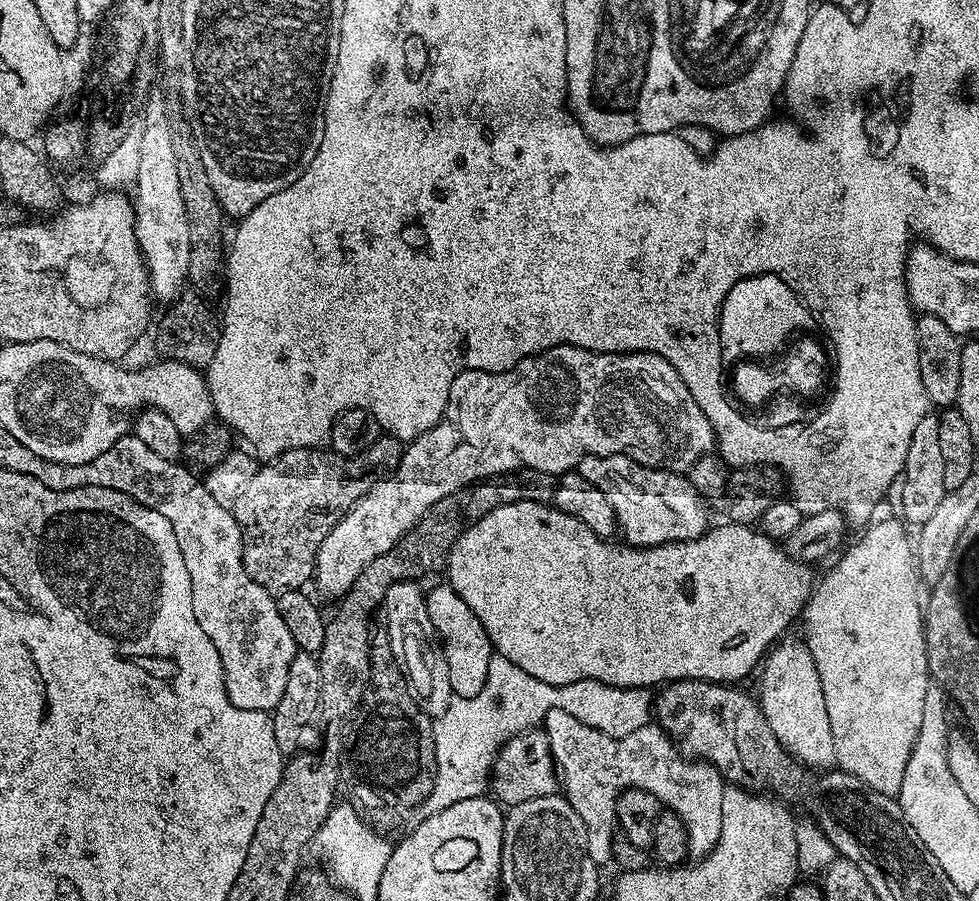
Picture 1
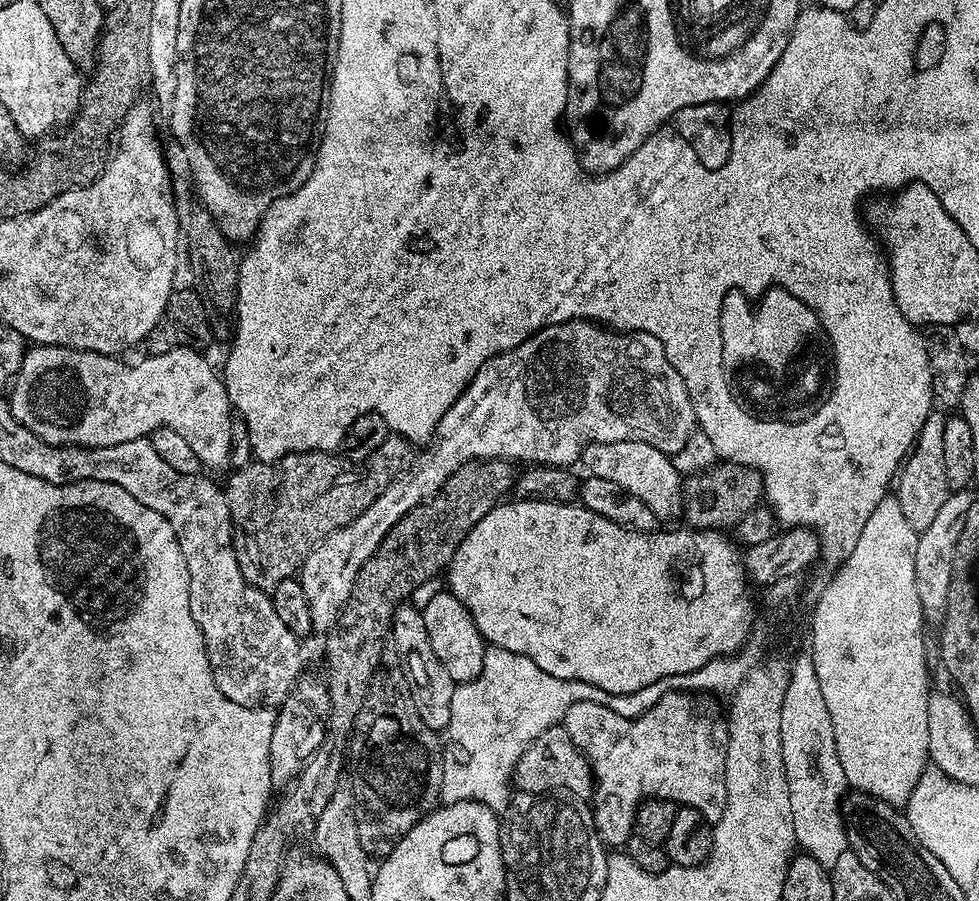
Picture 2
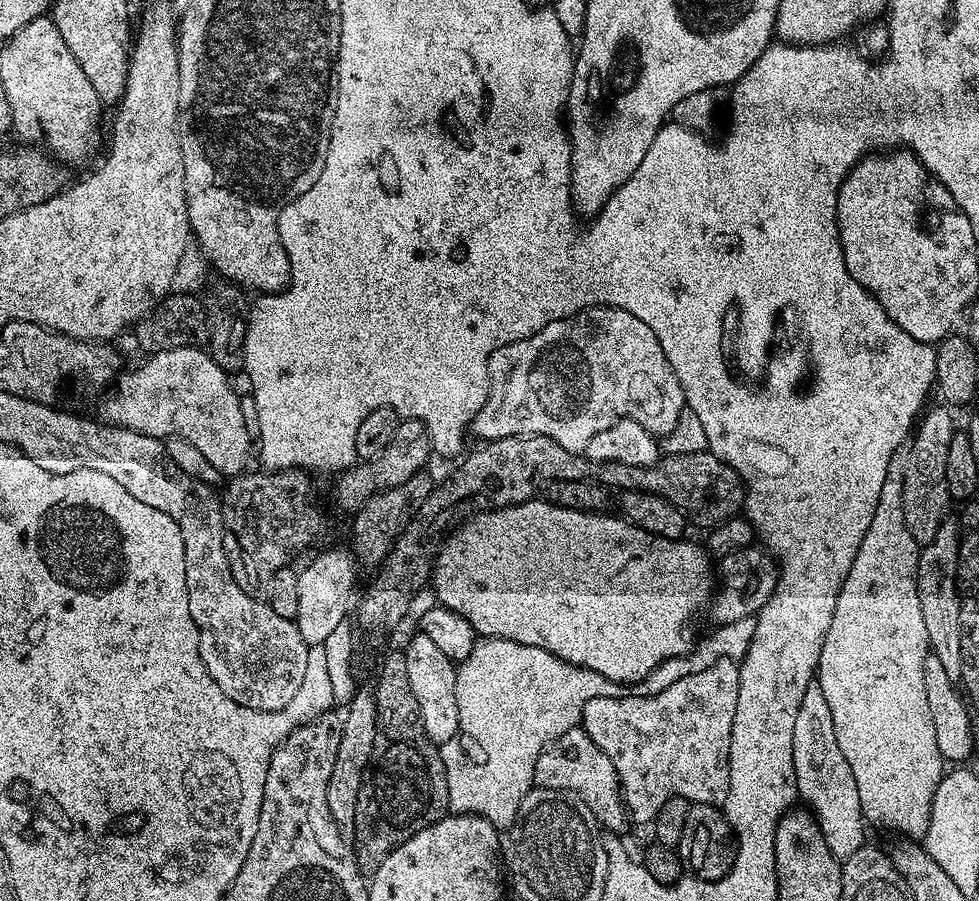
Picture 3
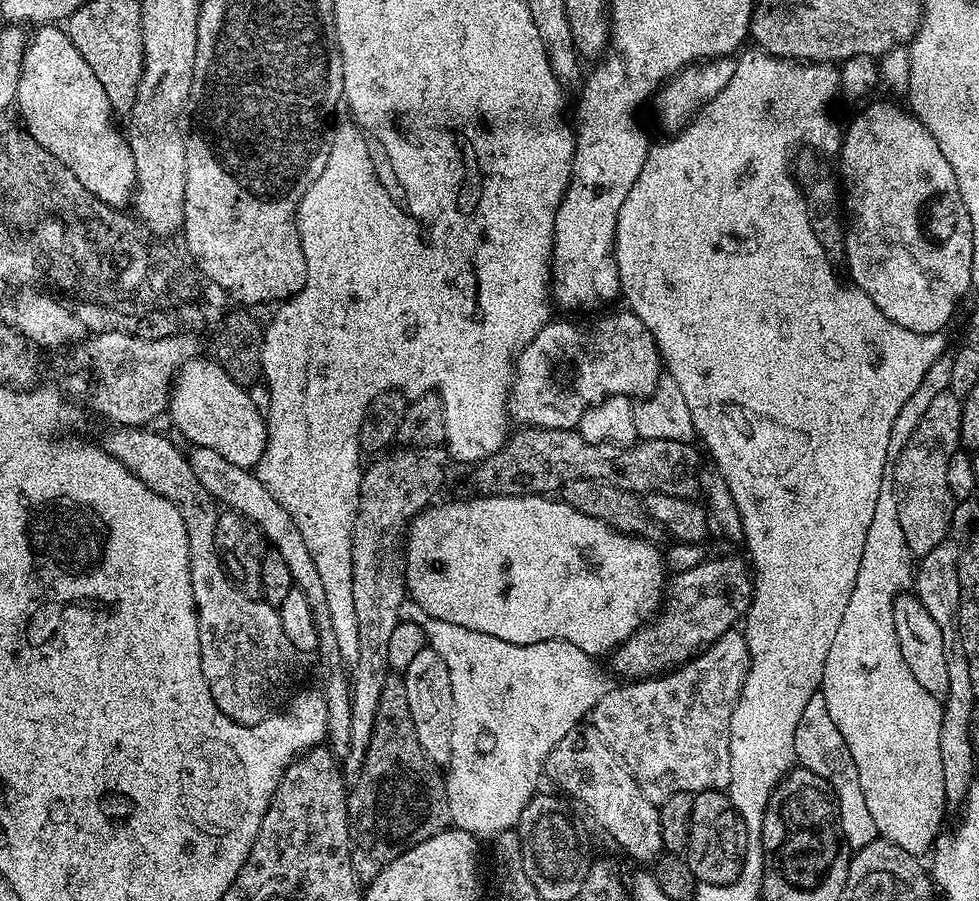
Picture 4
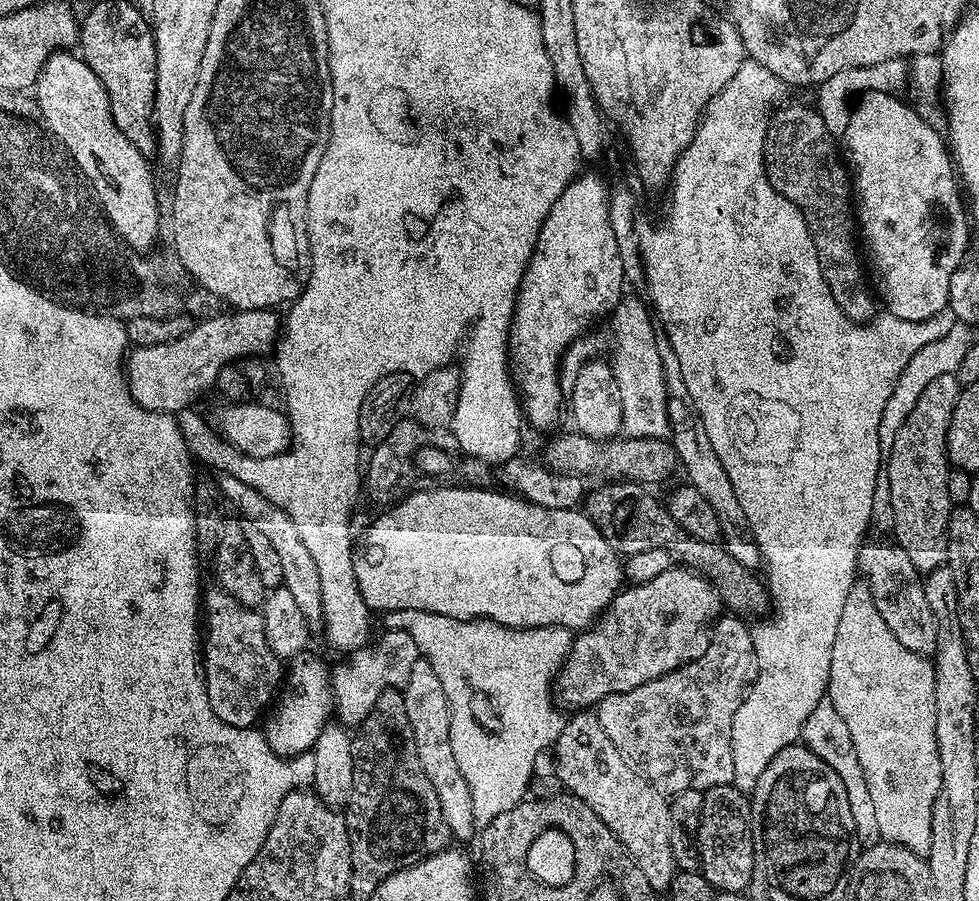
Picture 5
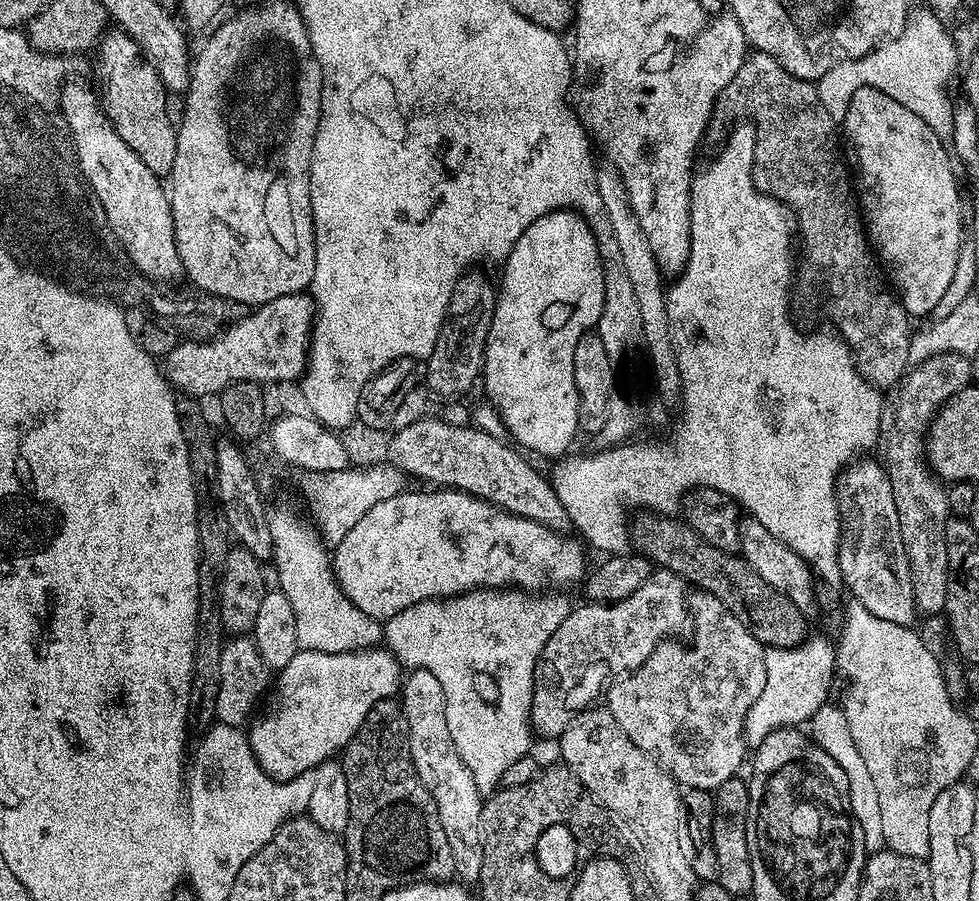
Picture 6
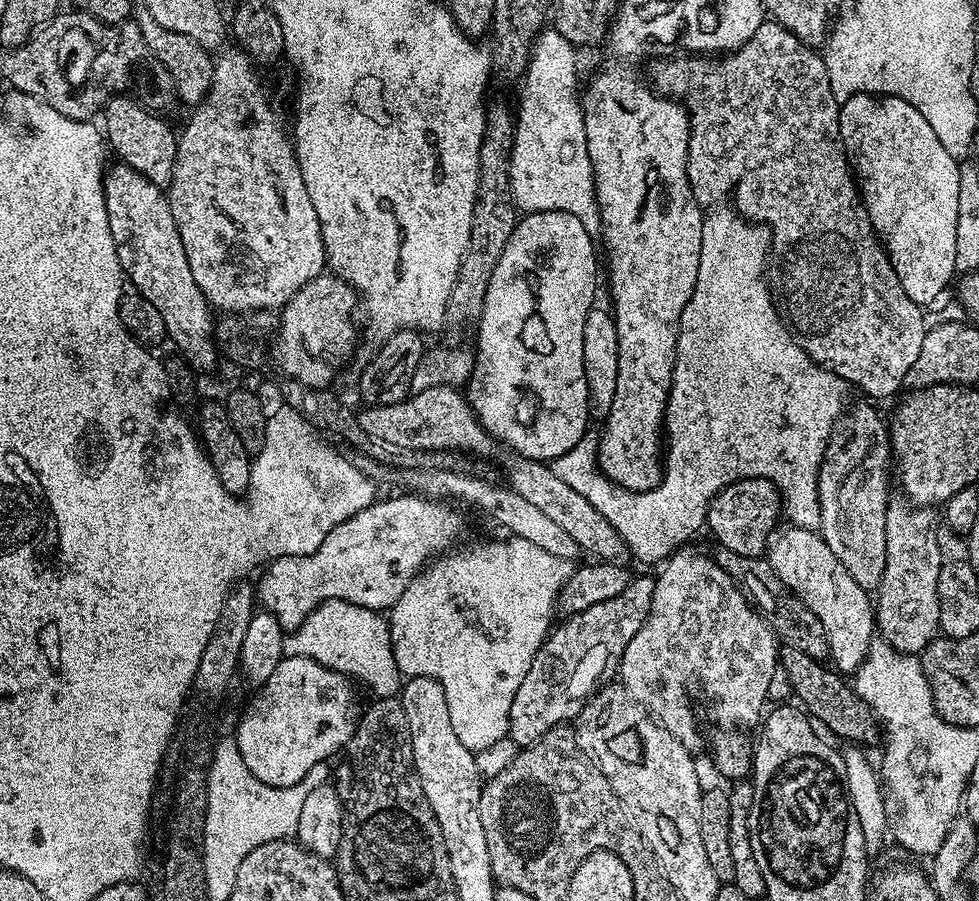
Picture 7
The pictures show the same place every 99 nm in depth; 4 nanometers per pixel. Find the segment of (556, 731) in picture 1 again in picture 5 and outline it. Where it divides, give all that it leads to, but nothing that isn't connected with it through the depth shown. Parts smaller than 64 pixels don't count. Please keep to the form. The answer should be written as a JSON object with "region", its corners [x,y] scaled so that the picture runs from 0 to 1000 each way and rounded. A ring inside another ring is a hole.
{"region":[[[740,681],[727,694],[727,711],[717,730],[706,733],[648,766],[620,772],[608,782],[607,794],[619,819],[627,824],[637,842],[674,879],[689,881],[708,872],[721,876],[746,870],[750,863],[746,810],[750,806],[750,792],[754,792],[754,784],[758,784],[760,771],[773,748],[774,730],[770,726],[767,696],[751,681]]]}

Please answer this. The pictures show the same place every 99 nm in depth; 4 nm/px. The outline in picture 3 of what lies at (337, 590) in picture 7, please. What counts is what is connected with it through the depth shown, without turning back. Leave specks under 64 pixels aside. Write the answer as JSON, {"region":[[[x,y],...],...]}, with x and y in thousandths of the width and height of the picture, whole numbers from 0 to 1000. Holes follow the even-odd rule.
{"region":[[[544,553],[538,555],[536,559],[506,564],[503,568],[492,568],[475,577],[455,598],[441,632],[439,653],[445,656],[444,669],[450,675],[459,675],[464,681],[476,686],[476,690],[480,690],[487,707],[504,706],[537,717],[550,717],[554,721],[565,724],[570,731],[577,733],[579,737],[602,741],[615,748],[615,752],[623,752],[638,761],[648,761],[653,755],[658,755],[660,748],[668,744],[668,739],[672,739],[680,730],[701,726],[711,714],[713,703],[707,698],[707,687],[719,669],[722,671],[728,665],[729,622],[716,605],[714,608],[713,605],[706,604],[703,597],[685,599],[669,595],[648,584],[642,577],[632,572],[621,572],[578,566],[569,559],[560,558],[559,554]]]}

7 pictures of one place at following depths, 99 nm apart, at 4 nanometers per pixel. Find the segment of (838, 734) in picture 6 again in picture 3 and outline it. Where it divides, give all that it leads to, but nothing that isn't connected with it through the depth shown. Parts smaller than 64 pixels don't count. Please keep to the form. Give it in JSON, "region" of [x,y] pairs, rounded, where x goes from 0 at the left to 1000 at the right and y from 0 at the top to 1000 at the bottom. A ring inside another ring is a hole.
{"region":[[[834,757],[823,761],[823,770],[819,770],[819,781],[815,784],[815,797],[811,797],[811,859],[816,887],[826,892],[822,893],[834,907],[848,948],[861,957],[872,943],[884,940],[885,911],[876,890],[876,872],[872,872],[872,859],[864,841],[860,841],[860,832],[856,832],[848,785]]]}

